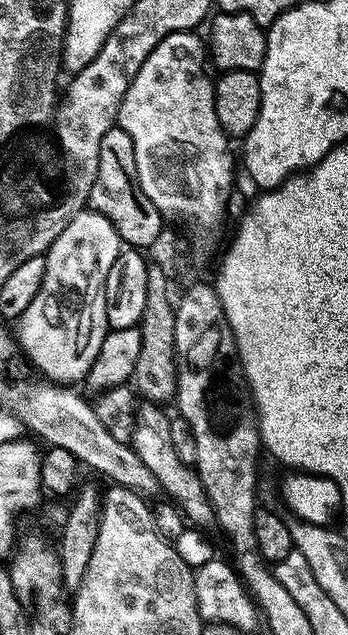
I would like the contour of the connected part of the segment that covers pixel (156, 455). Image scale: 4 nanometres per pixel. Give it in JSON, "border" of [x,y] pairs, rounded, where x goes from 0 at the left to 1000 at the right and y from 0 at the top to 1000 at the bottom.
{"border":[[[405,628],[399,631],[402,638],[385,643],[385,666],[376,672],[376,688],[374,698],[379,707],[397,715],[397,721],[408,721],[408,728],[420,728],[422,737],[431,740],[431,746],[443,746],[451,764],[463,770],[474,769],[486,775],[491,786],[503,789],[509,795],[523,802],[526,811],[537,814],[555,827],[586,828],[575,825],[612,824],[615,814],[609,809],[609,798],[598,794],[598,780],[592,772],[580,765],[575,751],[563,748],[560,735],[529,731],[506,715],[500,715],[500,702],[489,696],[489,655],[486,650],[471,650],[457,635]]]}

